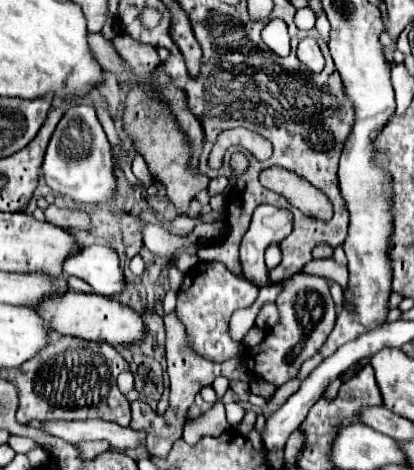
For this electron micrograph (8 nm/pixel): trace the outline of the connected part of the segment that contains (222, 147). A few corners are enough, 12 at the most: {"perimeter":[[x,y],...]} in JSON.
{"perimeter":[[244,127],[222,131],[212,147],[212,169],[230,145],[242,145],[258,161],[272,155],[272,143]]}

